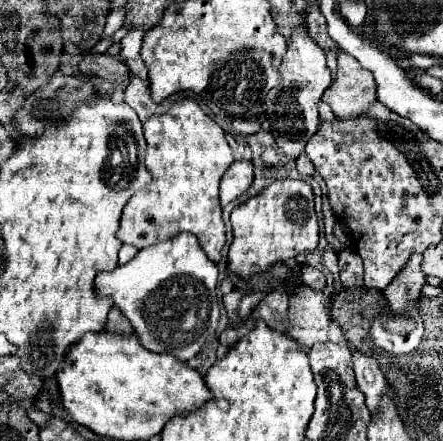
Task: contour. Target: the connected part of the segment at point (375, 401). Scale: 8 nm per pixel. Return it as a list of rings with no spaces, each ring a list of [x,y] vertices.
[[[353,350],[353,368],[355,368],[355,380],[357,388],[365,394],[367,408],[375,412],[379,408],[379,400],[383,390],[387,388],[387,380],[373,356],[367,356],[359,350]]]

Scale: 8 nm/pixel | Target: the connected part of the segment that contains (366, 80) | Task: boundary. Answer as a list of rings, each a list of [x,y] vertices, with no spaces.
[[[339,52],[337,56],[337,76],[333,84],[325,90],[323,100],[331,106],[337,118],[359,116],[375,100],[375,80],[371,72],[359,66],[351,56]]]

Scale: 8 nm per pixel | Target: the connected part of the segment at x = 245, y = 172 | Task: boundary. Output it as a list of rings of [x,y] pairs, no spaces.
[[[233,162],[221,178],[221,206],[227,206],[235,198],[239,198],[249,184],[253,182],[253,164],[251,162]]]

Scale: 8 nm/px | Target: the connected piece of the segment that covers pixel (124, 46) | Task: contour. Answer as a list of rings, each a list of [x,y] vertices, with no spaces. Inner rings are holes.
[[[139,26],[139,28],[131,30],[131,32],[121,40],[121,56],[123,56],[125,60],[139,58],[139,50],[141,50],[143,34],[145,34],[145,28]]]

